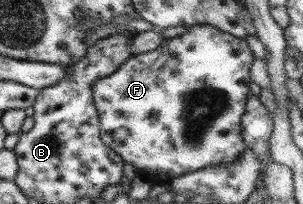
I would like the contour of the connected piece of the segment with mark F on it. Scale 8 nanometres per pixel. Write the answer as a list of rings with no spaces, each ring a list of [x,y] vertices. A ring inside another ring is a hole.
[[[207,24],[190,25],[185,33],[167,39],[157,49],[146,54],[134,54],[117,71],[98,79],[91,88],[99,115],[101,141],[123,163],[133,166],[150,185],[169,183],[175,177],[205,167],[235,164],[246,148],[241,138],[240,120],[244,113],[244,101],[247,101],[247,95],[251,95],[247,83],[253,59],[244,38],[229,35]]]

